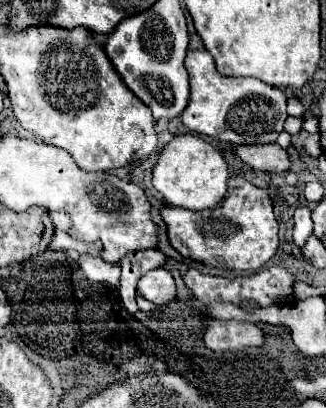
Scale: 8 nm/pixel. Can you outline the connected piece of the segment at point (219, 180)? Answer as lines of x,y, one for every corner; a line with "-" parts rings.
177,135
177,137
173,137
163,147
163,151
161,151
161,155
159,155
159,159
153,167
153,187
163,195
165,203
175,205
175,207
185,207
185,209
197,209
197,211
213,207
223,199
223,195
227,191
227,177
229,177
227,163
221,157
221,153
197,135

